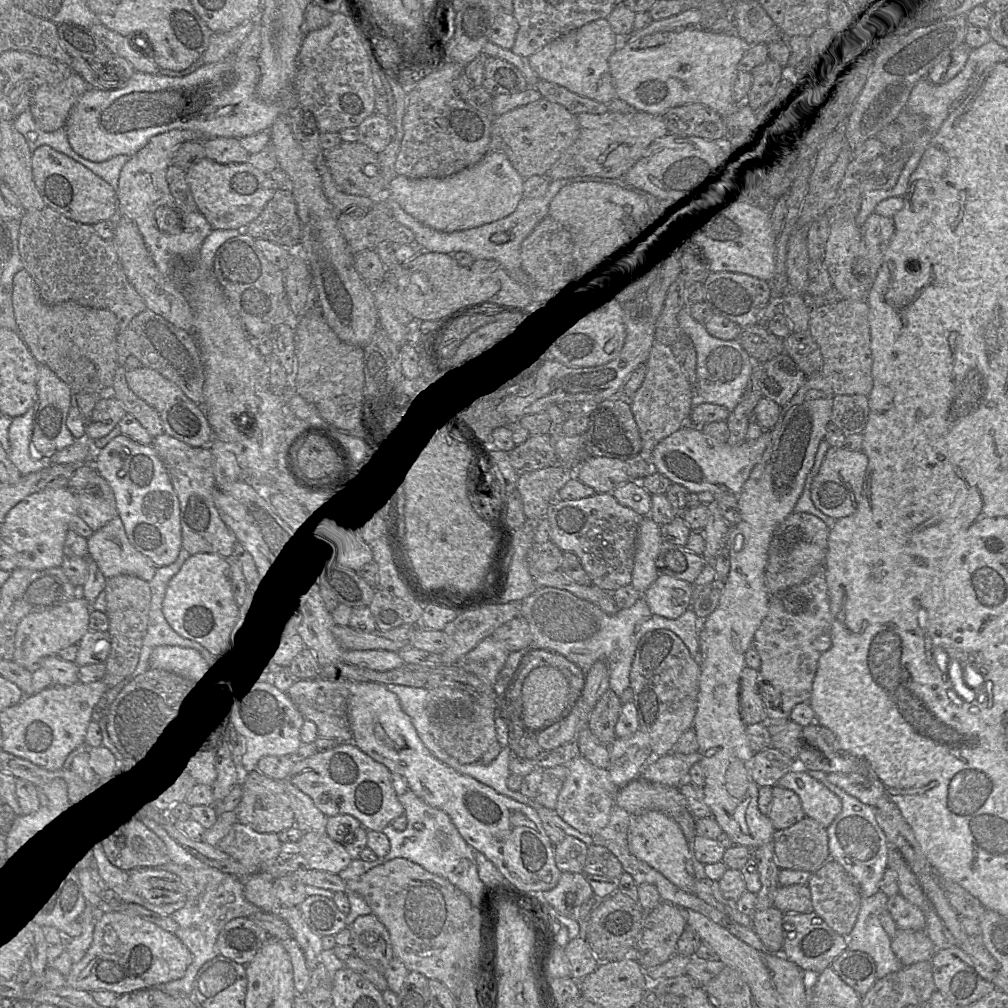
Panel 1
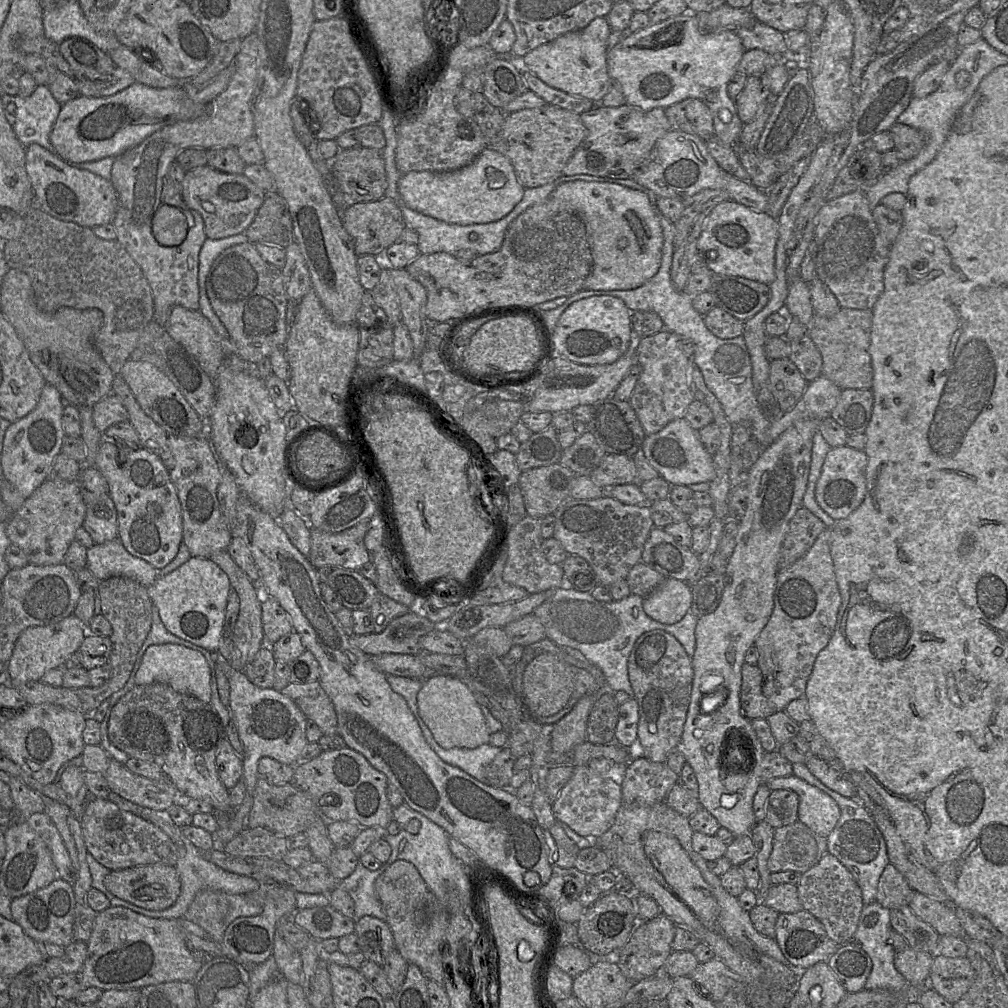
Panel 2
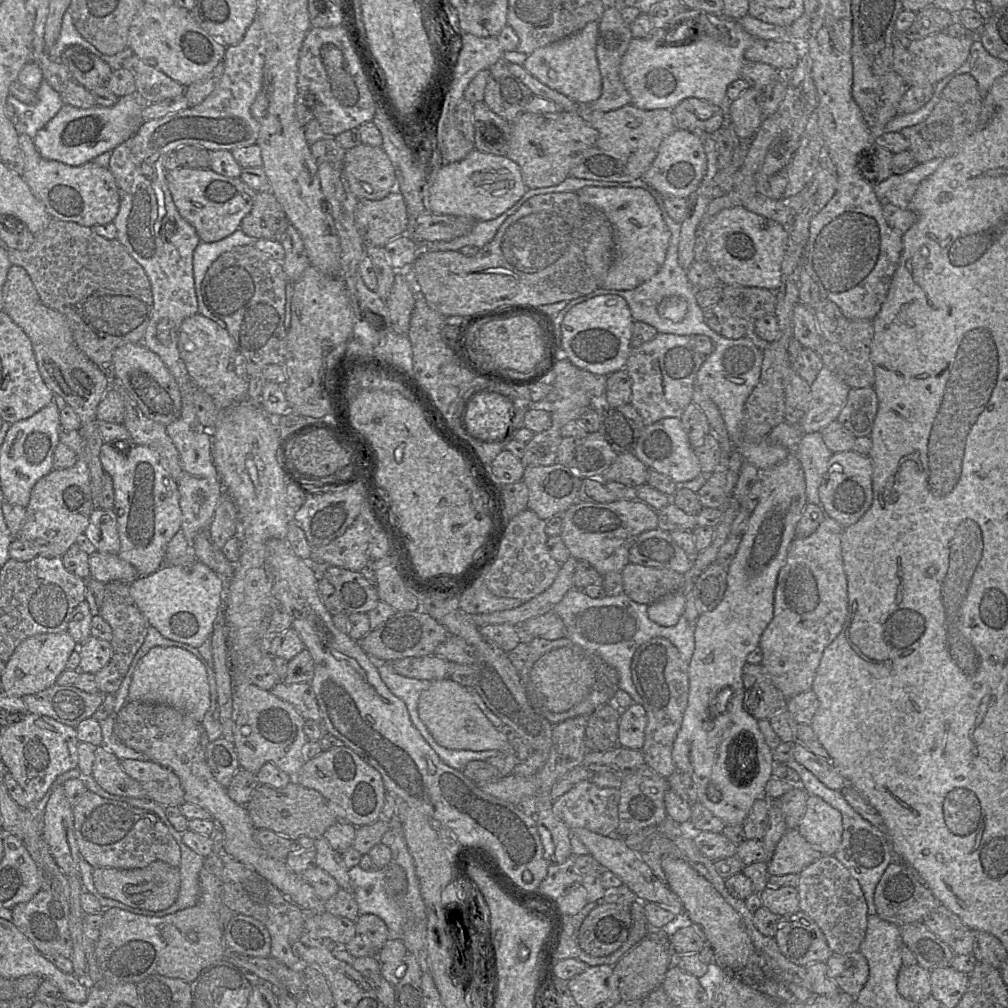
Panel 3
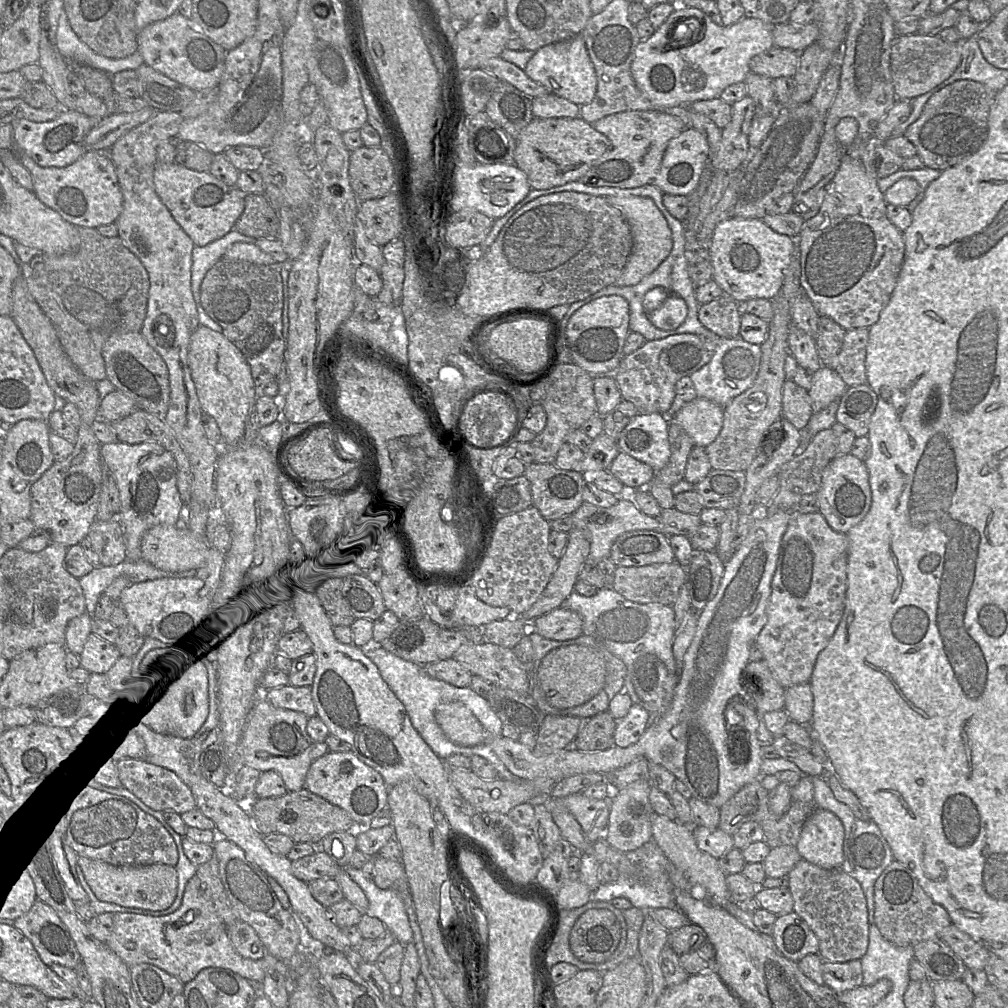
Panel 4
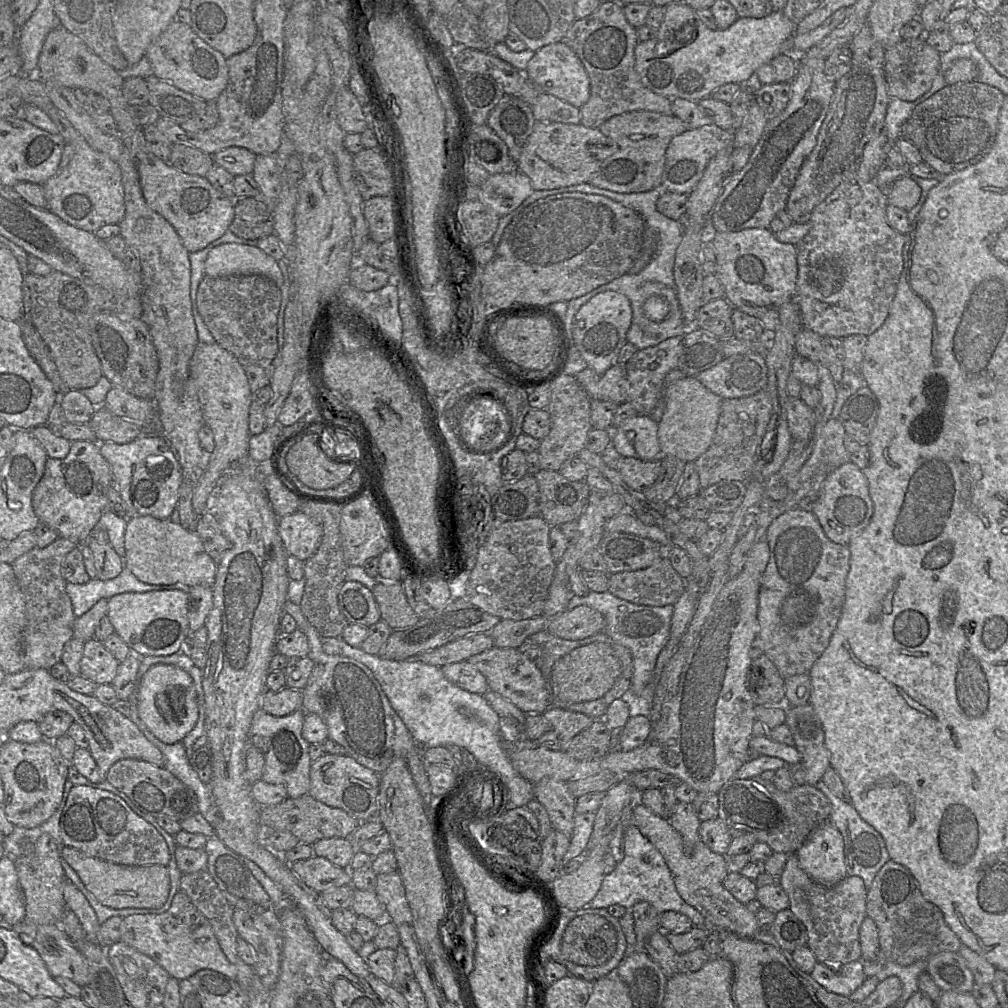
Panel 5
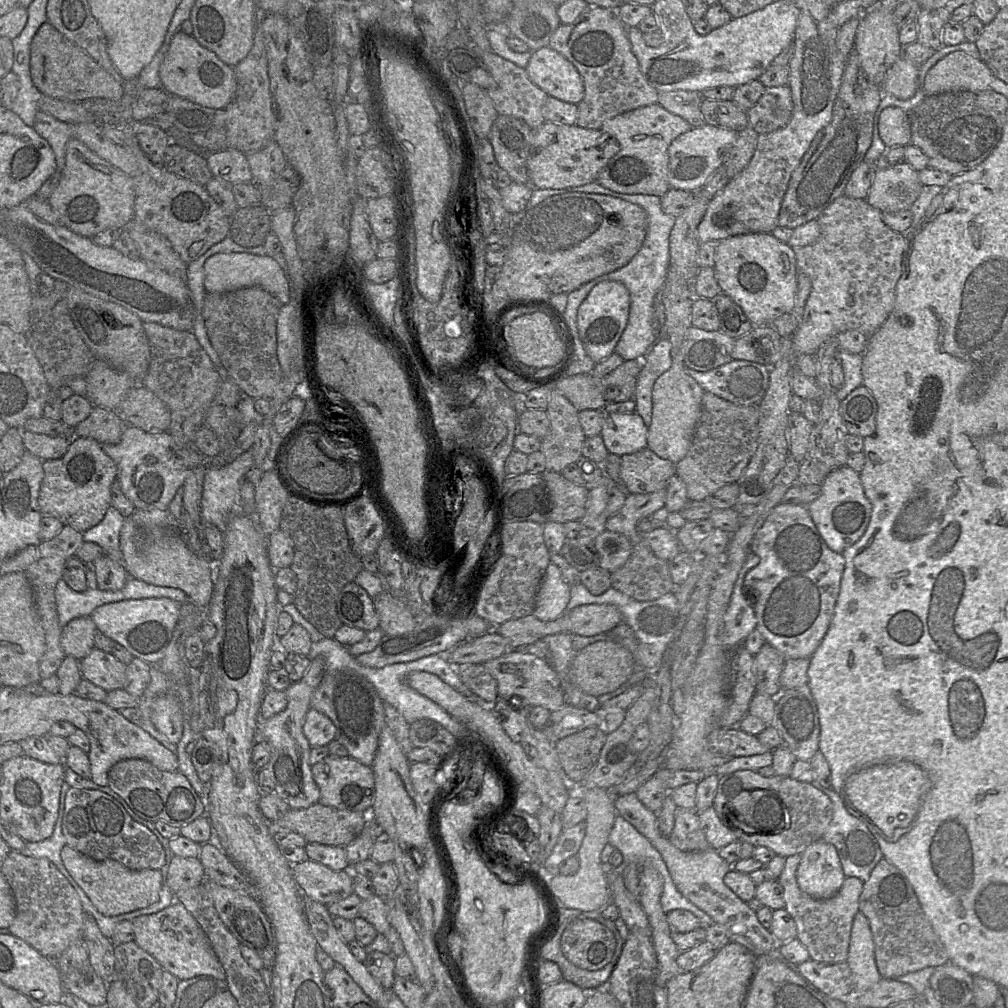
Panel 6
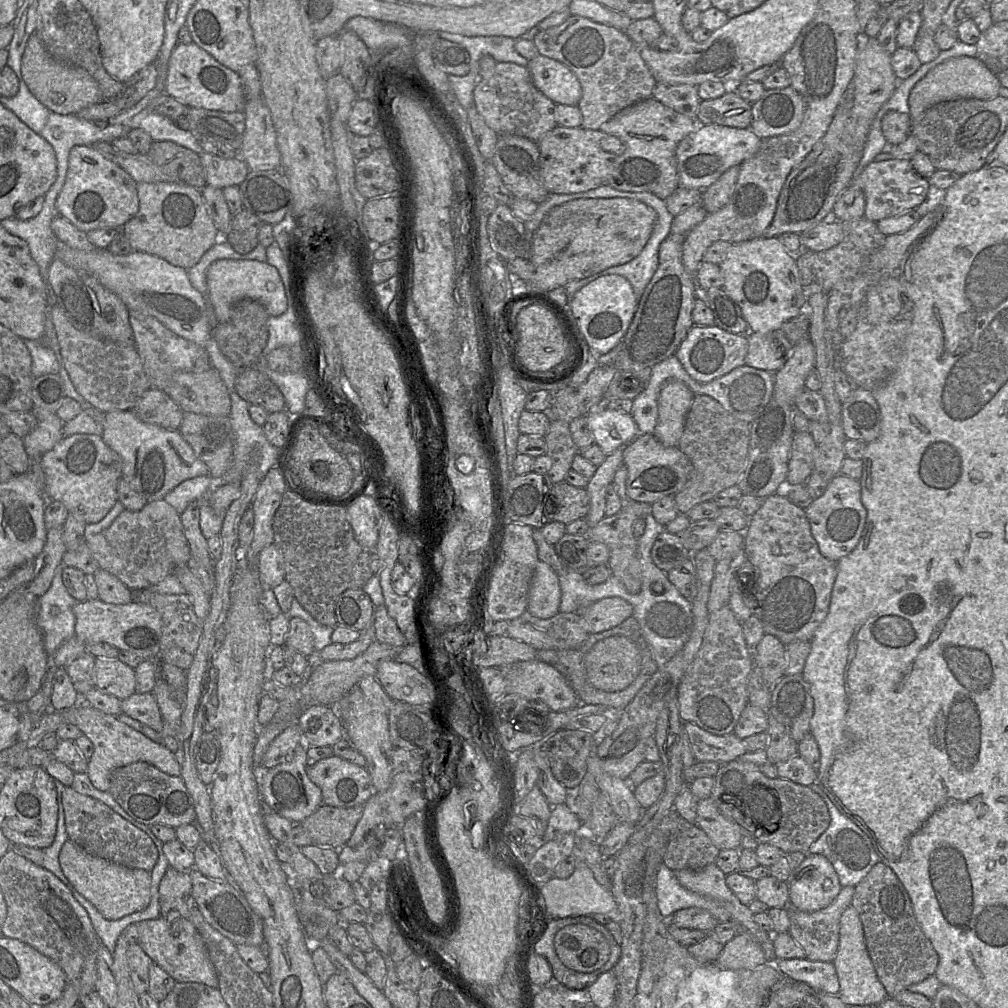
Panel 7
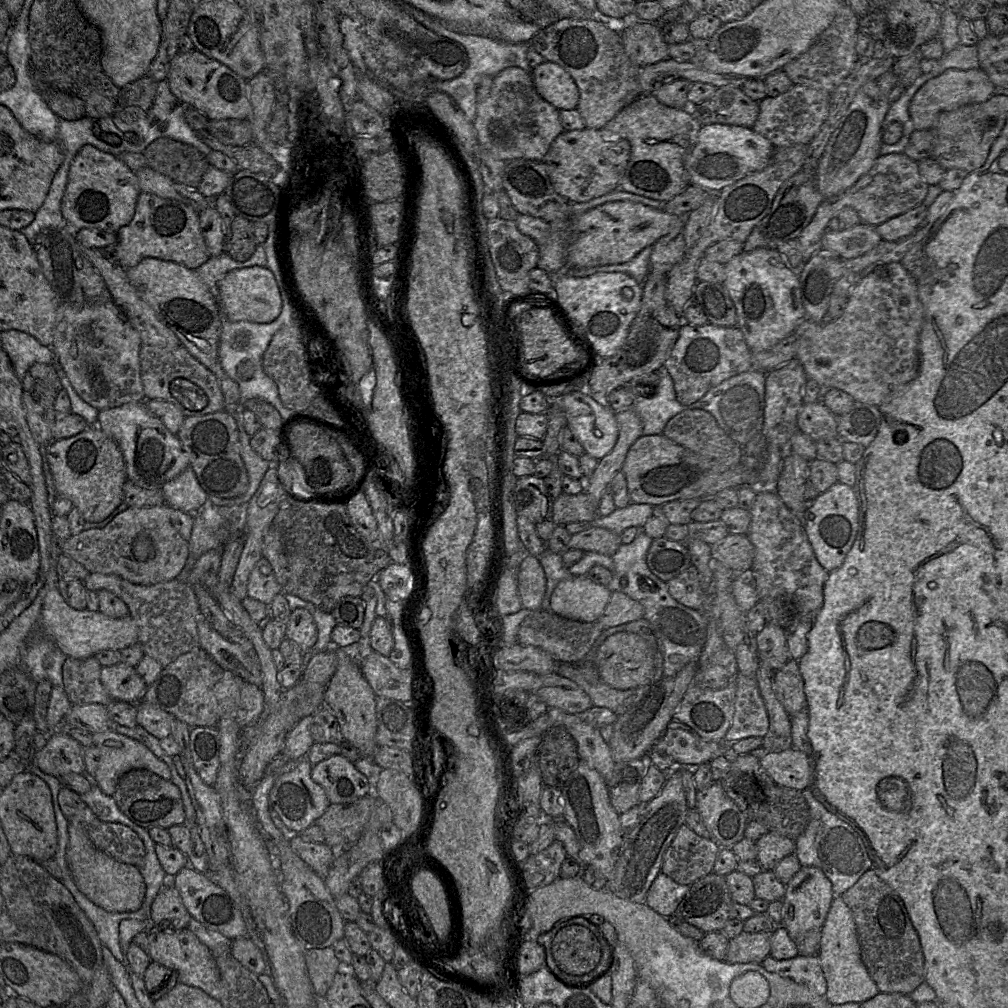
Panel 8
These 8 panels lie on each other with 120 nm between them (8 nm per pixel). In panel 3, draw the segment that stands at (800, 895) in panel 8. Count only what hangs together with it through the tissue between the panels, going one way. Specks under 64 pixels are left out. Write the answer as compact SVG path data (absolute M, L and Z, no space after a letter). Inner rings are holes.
M808 795L797 830L822 856L834 855L841 842L842 817L837 809L822 798Z

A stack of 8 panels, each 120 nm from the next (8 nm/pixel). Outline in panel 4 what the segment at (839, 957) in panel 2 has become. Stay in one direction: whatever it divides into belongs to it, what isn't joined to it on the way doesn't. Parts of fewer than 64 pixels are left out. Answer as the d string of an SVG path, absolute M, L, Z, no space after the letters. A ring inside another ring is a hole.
M860 959L848 962L822 962L823 982L836 993L862 985L863 973Z

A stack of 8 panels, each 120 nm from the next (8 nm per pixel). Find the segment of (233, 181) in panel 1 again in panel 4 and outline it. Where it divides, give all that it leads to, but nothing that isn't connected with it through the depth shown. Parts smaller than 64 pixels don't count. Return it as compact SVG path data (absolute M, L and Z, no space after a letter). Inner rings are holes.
M158 162L153 181L161 202L195 246L202 247L225 236L234 229L244 210L246 194L236 186L226 185L210 172L198 172L175 163Z

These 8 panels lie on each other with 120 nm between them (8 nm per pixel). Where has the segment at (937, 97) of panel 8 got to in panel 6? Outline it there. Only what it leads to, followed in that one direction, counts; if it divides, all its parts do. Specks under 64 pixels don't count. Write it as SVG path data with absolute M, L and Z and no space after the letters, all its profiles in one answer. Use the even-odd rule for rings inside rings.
M954 51L939 60L926 74L926 96L952 91L980 92L991 89L994 75L982 59Z

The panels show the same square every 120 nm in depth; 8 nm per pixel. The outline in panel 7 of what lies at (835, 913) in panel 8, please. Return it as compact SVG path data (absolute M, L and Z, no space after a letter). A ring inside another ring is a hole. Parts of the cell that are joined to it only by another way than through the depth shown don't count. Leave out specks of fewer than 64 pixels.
M850 905L841 915L839 922L839 945L836 957L833 960L839 980L838 996L851 1005L876 1006L888 995L876 975L875 968L867 951L863 925L856 909Z

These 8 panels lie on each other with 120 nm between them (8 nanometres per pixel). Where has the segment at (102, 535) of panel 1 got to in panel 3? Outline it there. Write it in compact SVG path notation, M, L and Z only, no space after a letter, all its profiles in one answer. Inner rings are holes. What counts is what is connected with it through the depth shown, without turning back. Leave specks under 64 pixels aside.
M96 551L89 555L88 563L90 576L103 583L111 581L131 583L139 577L136 569L120 559L117 554Z

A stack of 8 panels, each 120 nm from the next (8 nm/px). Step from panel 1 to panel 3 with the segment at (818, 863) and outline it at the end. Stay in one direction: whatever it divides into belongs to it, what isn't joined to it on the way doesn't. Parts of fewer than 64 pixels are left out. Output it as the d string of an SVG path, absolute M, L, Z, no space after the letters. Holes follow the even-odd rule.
M787 829L767 862L767 873L770 876L799 874L821 856L797 829Z

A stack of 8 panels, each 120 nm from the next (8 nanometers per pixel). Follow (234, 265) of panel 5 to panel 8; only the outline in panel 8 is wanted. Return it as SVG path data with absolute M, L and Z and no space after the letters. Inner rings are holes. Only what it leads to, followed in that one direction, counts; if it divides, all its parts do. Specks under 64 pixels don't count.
M252 266L228 272L218 284L219 307L222 307L230 321L271 323L280 314L282 301L280 290L271 270Z

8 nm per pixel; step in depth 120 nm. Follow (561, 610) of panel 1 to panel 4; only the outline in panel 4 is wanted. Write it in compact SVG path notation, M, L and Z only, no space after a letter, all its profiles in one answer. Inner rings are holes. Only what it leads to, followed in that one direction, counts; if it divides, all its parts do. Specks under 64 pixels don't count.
M612 587L599 589L591 596L585 597L573 591L561 607L572 609L583 619L583 634L601 641L606 648L620 658L627 668L624 686L620 692L627 693L633 704L644 707L649 712L649 705L643 702L635 691L632 674L635 661L644 654L658 656L671 672L676 672L673 656L675 638L675 614L672 605L659 603L639 604L625 599Z

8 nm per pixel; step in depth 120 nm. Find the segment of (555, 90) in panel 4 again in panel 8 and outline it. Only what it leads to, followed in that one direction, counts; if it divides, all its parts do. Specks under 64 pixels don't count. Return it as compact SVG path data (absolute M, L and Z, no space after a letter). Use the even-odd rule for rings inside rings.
M545 61L531 68L534 87L542 99L560 110L573 110L579 90L571 75L558 64Z

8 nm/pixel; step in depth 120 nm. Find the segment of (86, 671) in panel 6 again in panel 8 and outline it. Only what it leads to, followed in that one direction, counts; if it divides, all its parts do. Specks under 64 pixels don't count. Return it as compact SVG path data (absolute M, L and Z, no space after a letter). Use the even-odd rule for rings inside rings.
M123 662L103 666L100 672L100 681L113 700L127 703L139 702L147 687L135 667Z

